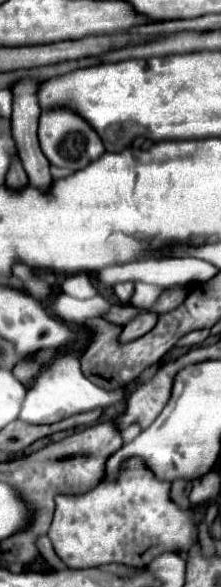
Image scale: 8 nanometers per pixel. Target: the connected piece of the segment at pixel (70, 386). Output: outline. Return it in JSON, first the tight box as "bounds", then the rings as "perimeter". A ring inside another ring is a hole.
{"bounds":[19,354,125,424],"perimeter":[[[59,354],[57,360],[53,360],[53,364],[49,364],[49,368],[45,368],[45,372],[39,372],[33,388],[27,392],[19,420],[25,420],[29,424],[53,424],[53,422],[59,422],[67,416],[79,414],[79,412],[107,408],[107,406],[123,400],[123,396],[125,396],[123,388],[107,392],[107,390],[95,386],[93,382],[89,382],[81,372],[79,358],[75,354]]]}

